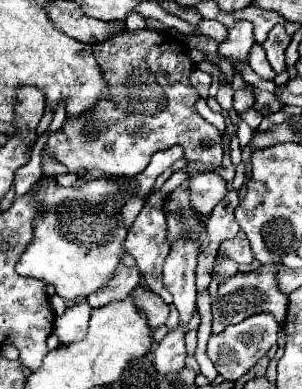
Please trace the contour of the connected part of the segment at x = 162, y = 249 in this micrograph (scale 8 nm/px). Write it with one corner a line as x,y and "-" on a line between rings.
181,169
177,173
173,173
159,191
151,193
151,197
147,199
145,207
141,209
141,213
137,215
135,223
129,227
129,233
127,233
127,239
123,243
123,247
127,249
127,253
137,261
137,269
141,271
141,277
145,279
145,285
157,293
166,304
173,303
173,297
171,293
163,287
163,279
161,279
161,267
163,267
163,261
171,249
171,241
167,239
167,221
165,221
165,213
163,213
163,205
165,205
165,199
181,185
189,179
189,173
187,169

